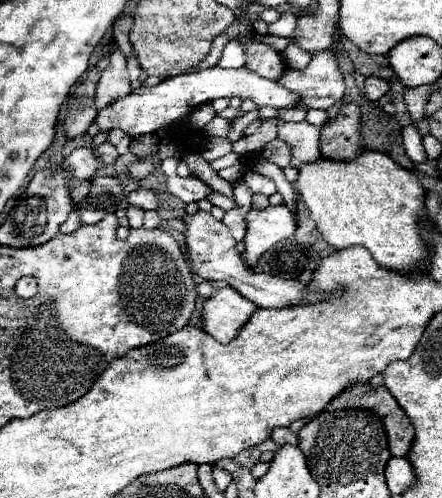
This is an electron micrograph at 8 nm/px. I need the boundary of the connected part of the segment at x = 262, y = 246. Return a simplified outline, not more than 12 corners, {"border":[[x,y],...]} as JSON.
{"border":[[282,206],[250,210],[244,258],[256,264],[276,242],[296,232]]}

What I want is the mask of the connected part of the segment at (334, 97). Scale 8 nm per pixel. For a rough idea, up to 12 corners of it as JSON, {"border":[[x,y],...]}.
{"border":[[334,50],[314,56],[304,70],[288,70],[276,84],[298,92],[282,120],[300,122],[310,108],[344,96]]}

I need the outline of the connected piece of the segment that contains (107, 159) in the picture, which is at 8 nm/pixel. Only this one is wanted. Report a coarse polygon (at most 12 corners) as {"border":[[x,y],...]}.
{"border":[[108,142],[94,150],[104,164],[114,164],[116,148]]}

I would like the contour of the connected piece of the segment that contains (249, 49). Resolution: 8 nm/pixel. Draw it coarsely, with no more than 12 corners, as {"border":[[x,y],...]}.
{"border":[[252,38],[246,44],[246,68],[276,80],[286,66],[282,56]]}

